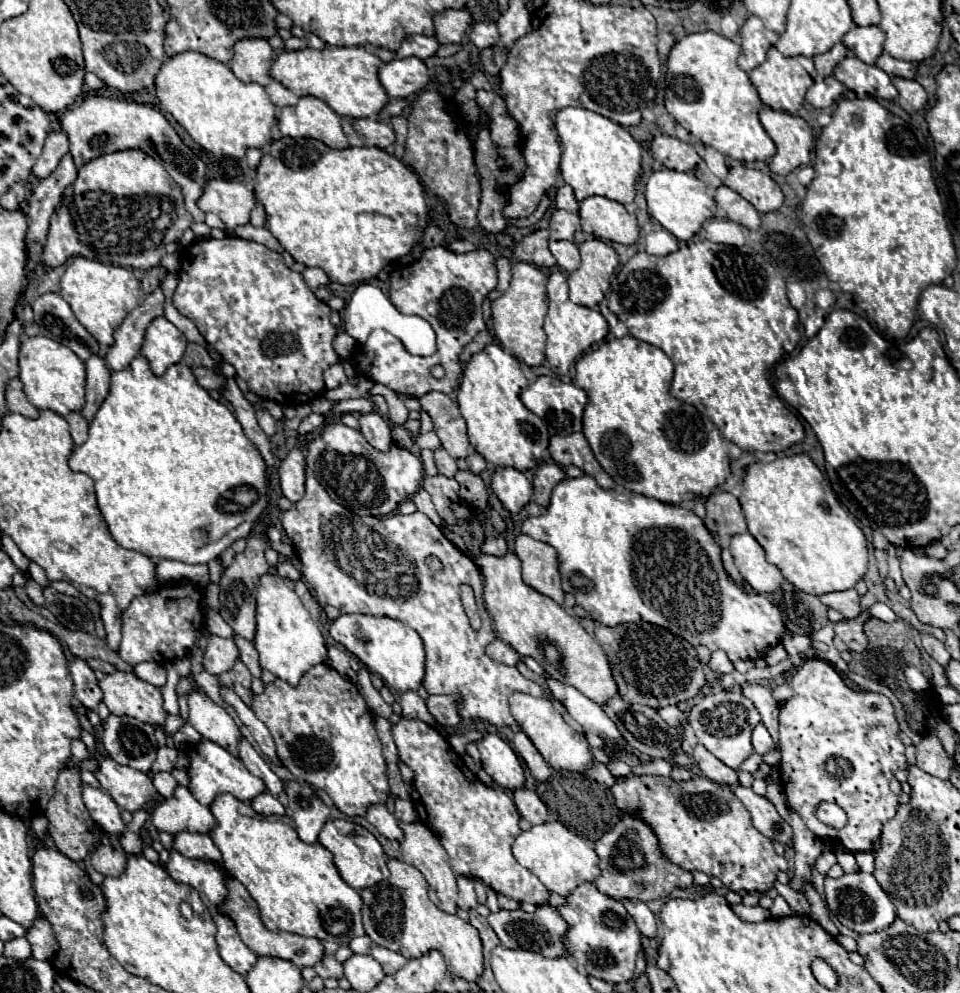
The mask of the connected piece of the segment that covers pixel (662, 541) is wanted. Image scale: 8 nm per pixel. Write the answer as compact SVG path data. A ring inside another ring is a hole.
M592 476L564 478L552 490L550 503L540 516L522 522L522 532L534 540L546 542L558 550L560 576L564 592L576 596L576 602L604 626L626 622L650 622L670 628L692 646L704 644L710 650L724 650L732 662L758 660L768 646L780 642L784 632L782 614L778 608L756 592L746 592L730 580L720 560L720 546L714 544L710 532L694 512L676 504L662 504L642 494L624 494L606 490Z

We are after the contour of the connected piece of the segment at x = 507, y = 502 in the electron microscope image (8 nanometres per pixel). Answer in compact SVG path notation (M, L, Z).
M512 466L496 468L490 488L494 490L502 506L512 514L520 512L524 504L532 498L532 484L526 480L526 476L520 470Z

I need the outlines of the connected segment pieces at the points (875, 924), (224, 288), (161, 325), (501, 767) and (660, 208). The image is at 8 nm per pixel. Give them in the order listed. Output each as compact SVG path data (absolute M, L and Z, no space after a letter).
M852 872L846 874L838 880L826 878L826 902L828 908L832 910L832 914L850 930L858 932L858 934L866 934L866 932L878 932L882 928L888 928L894 918L896 918L896 908L890 902L890 898L884 894L884 890L880 888L880 884L876 882L876 878L872 874L866 872Z
M226 236L224 240L202 238L186 248L178 274L178 288L174 292L174 306L192 320L206 342L236 368L236 374L246 380L250 392L282 406L306 404L322 396L322 372L340 360L332 348L334 326L330 324L330 308L304 284L302 274L292 272L284 264L282 254L272 252L254 240L238 236Z
M160 316L150 322L142 344L142 356L150 362L154 376L162 376L168 366L182 360L186 342L186 336L166 318Z
M488 734L476 742L484 770L492 780L504 788L520 788L524 784L524 770L514 750L496 734Z
M664 168L664 170L654 172L646 182L644 196L648 202L648 214L656 218L678 240L690 240L702 228L702 222L712 218L716 210L716 202L708 194L706 184L698 180L694 174L678 172L678 170Z

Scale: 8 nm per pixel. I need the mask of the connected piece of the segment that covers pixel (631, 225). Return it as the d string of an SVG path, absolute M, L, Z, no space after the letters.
M590 196L580 202L580 228L604 242L628 246L636 244L640 230L636 218L622 204L602 196Z

